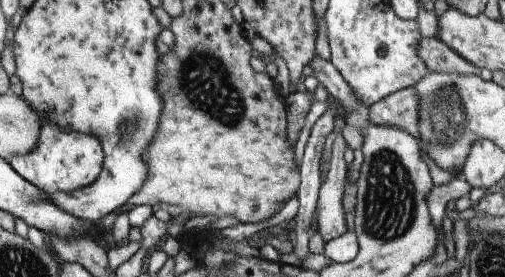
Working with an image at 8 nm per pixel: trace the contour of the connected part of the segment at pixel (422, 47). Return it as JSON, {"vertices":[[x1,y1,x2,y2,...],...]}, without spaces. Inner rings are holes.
{"vertices":[[435,37,422,38,417,42,416,52,429,70,439,73,456,73,459,75,477,75,481,70,473,64,467,63,453,50,443,45]]}

